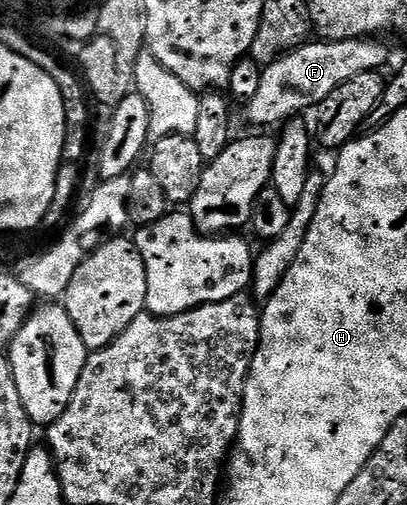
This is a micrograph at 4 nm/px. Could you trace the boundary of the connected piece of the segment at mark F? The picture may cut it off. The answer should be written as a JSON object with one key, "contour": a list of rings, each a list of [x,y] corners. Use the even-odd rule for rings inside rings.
{"contour":[[[375,36],[341,41],[309,40],[293,53],[287,53],[274,63],[263,66],[262,84],[254,94],[254,99],[246,103],[248,121],[252,125],[283,126],[285,121],[303,114],[303,109],[315,110],[322,99],[326,99],[326,95],[338,91],[338,87],[354,79],[354,75],[383,70],[387,61],[388,49]]]}

